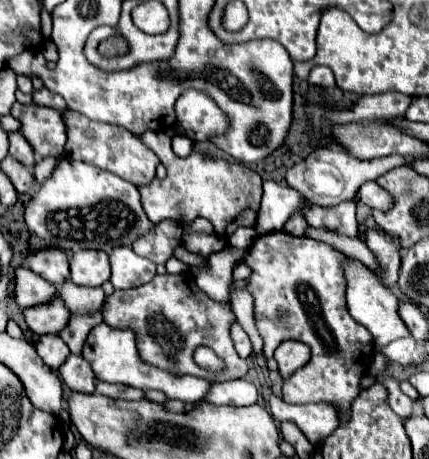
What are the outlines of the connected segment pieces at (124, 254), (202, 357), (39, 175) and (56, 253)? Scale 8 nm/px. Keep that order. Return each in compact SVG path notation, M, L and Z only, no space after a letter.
M129 246L113 248L111 256L111 284L119 290L143 286L153 280L155 264L147 258L137 256Z
M197 348L195 362L201 368L211 368L213 372L219 372L219 368L223 368L223 362L219 360L219 356L215 356L215 352L211 352L209 348Z
M39 158L39 160L37 160L35 172L33 172L37 184L43 184L43 182L53 174L57 162L59 162L59 158Z
M59 248L35 250L27 256L27 264L35 274L45 278L53 286L61 286L69 278L69 268L67 268L69 258Z

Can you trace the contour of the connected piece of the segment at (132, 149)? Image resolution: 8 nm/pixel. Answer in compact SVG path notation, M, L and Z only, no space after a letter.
M65 112L65 124L67 124L67 144L65 144L65 156L73 158L73 160L83 160L87 164L93 164L101 170L113 172L119 178L135 184L135 186L143 186L149 184L151 178L155 178L155 168L159 164L157 154L147 148L139 136L127 132L125 128L113 126L113 124L103 124L103 122L93 122L85 116L81 116L79 112Z

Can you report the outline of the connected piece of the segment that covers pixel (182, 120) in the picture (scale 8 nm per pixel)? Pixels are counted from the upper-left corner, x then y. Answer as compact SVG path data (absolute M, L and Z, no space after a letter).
M185 92L175 104L175 112L177 130L195 142L209 140L227 130L227 116L223 116L223 112L215 108L213 100L203 92Z

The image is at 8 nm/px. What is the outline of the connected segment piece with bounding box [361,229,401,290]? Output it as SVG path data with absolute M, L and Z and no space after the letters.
M366 229L361 238L373 252L379 268L387 270L387 288L395 290L395 280L401 264L401 242L393 234L381 229Z

